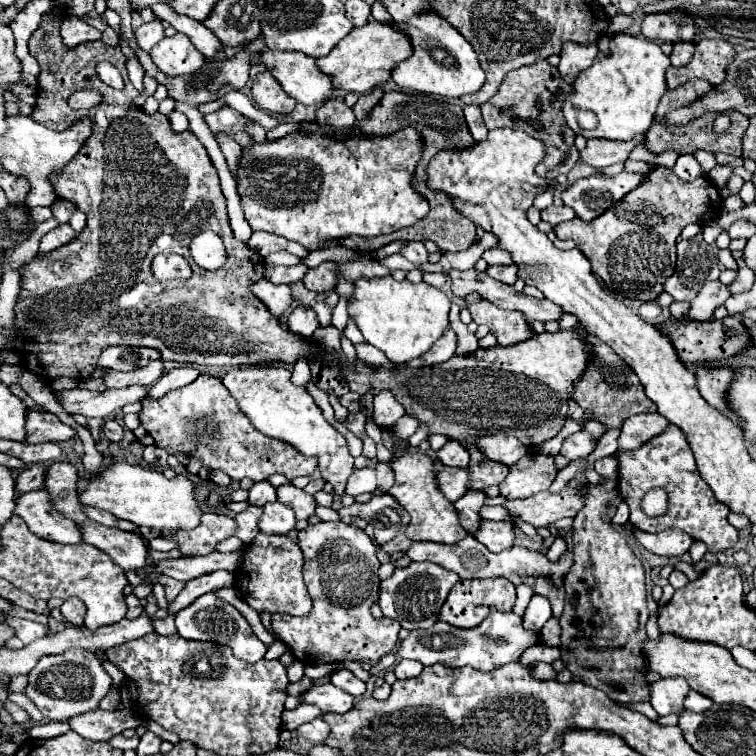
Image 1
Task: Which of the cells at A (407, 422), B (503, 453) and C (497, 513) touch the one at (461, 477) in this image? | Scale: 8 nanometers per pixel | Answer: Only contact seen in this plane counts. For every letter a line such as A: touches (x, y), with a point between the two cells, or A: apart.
A: apart
B: apart
C: apart

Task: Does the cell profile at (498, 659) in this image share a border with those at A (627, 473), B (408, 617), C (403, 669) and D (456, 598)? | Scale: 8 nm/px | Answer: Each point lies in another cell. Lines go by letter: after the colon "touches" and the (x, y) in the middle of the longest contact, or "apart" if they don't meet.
A: apart
B: touches (424, 628)
C: touches (413, 660)
D: touches (477, 625)

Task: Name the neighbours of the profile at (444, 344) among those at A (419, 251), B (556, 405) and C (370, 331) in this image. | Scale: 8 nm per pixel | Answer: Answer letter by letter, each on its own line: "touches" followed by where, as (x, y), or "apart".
A: apart
B: touches (428, 365)
C: touches (429, 349)

